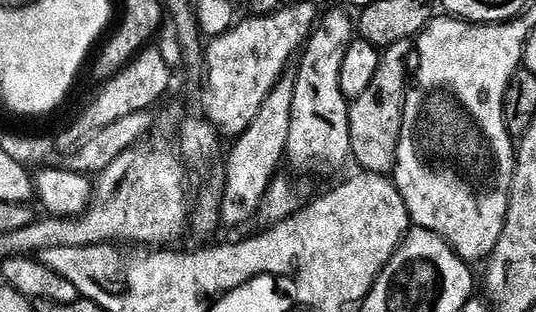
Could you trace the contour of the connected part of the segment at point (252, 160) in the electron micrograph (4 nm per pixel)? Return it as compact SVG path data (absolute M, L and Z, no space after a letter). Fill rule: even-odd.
M285 75L277 84L277 91L268 95L251 126L233 143L235 146L230 152L226 166L226 186L223 185L220 202L220 218L225 227L236 228L248 223L253 216L255 218L264 203L269 186L277 175L276 170L285 161L290 118L293 116L293 100L290 95L294 92L295 85L295 77ZM281 94L284 94L284 98L278 98Z

